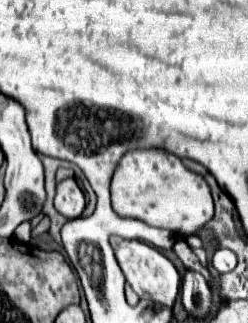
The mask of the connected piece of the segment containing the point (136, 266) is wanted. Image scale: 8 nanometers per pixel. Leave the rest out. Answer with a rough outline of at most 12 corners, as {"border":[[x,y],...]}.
{"border":[[112,243],[130,287],[172,307],[181,277],[158,249]]}

